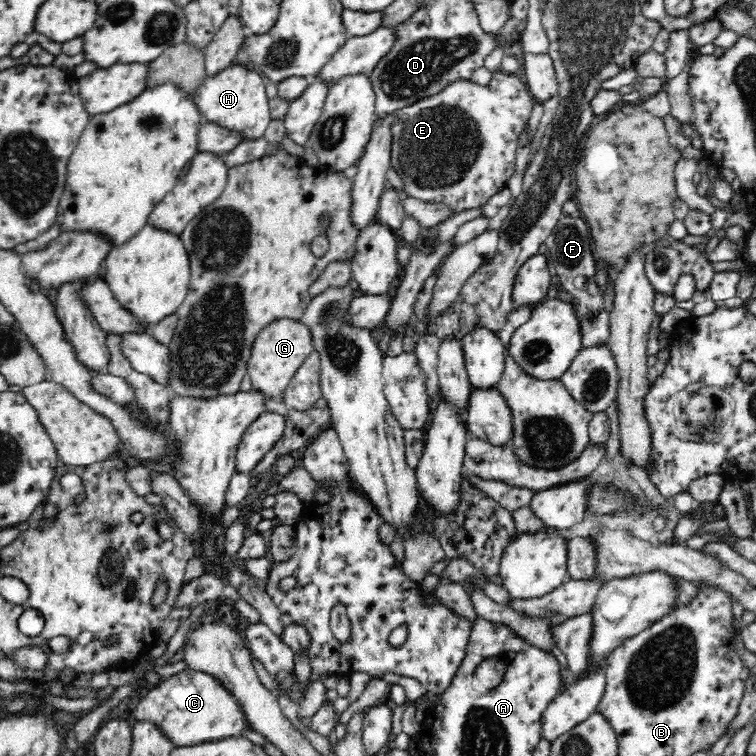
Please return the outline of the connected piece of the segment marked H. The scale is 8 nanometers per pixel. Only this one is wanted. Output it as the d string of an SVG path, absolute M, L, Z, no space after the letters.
M231 63L220 72L207 75L202 84L194 92L194 100L201 108L206 121L230 128L244 134L246 140L264 135L270 124L270 108L266 96L266 79L257 69L246 65Z

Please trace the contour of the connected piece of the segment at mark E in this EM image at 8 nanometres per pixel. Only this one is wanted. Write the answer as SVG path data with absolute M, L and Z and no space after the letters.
M499 70L484 86L470 80L454 81L438 94L401 108L393 123L391 161L403 182L403 195L428 204L448 204L456 212L482 208L514 174L517 139L526 128L535 103L527 84L516 74Z

